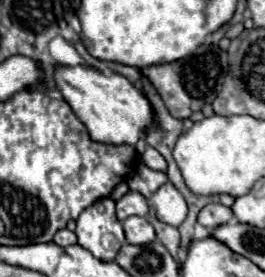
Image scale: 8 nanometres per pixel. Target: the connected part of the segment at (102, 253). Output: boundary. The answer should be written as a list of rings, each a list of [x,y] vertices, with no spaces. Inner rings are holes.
[[[106,197],[84,209],[76,221],[78,245],[102,261],[114,261],[116,253],[126,241],[122,223],[116,219],[116,215],[112,221],[112,215],[112,199]]]

